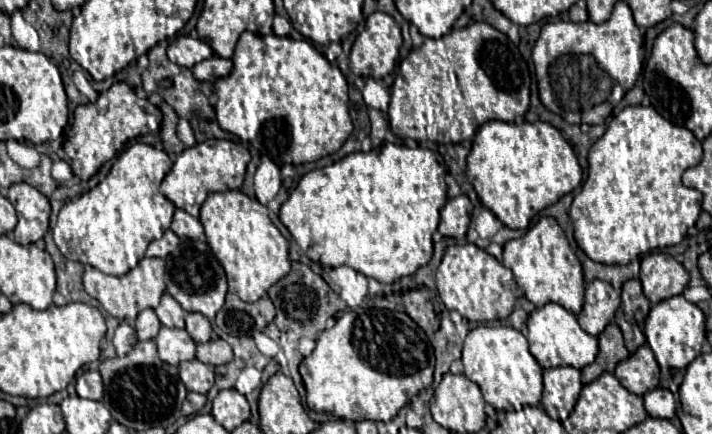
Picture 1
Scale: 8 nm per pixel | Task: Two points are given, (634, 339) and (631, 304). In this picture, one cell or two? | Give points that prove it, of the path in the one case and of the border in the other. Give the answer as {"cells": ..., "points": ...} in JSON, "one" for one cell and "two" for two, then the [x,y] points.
{"cells":"one","points":[[637,338]]}

